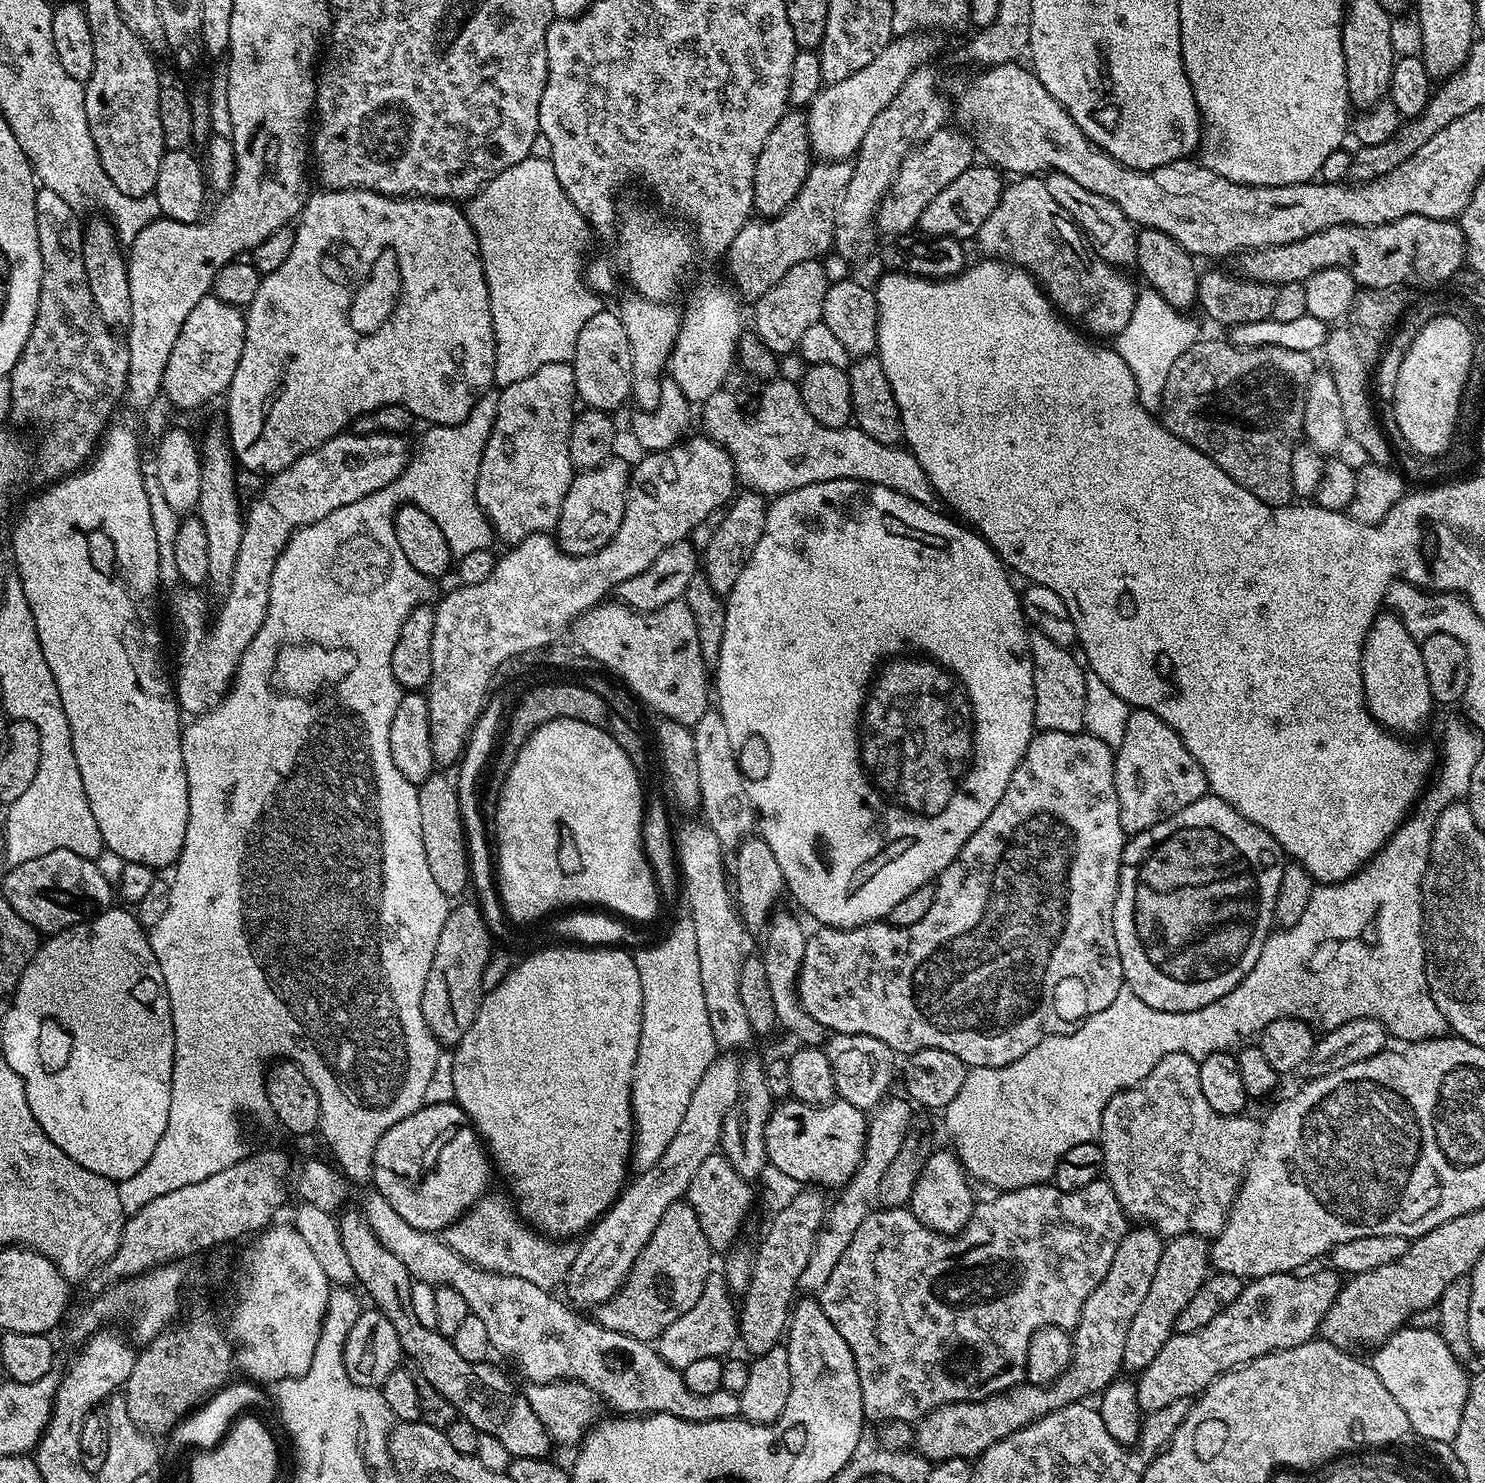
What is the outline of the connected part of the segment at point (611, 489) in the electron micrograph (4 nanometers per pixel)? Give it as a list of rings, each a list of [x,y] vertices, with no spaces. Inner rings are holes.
[[[609,458],[596,468],[585,468],[573,475],[566,498],[560,503],[560,519],[554,529],[555,539],[563,552],[572,556],[588,556],[614,538],[624,517],[630,479],[630,464],[616,459]]]

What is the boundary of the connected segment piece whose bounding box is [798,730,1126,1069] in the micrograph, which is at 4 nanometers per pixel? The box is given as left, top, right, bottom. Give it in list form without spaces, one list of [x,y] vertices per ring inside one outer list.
[[[1062,730],[1037,731],[1033,735],[1032,741],[1026,746],[1024,757],[1018,762],[1018,766],[1010,778],[1010,784],[1006,786],[1006,794],[1002,794],[1002,802],[998,802],[998,806],[994,806],[990,818],[986,818],[986,822],[982,822],[982,826],[978,826],[978,830],[974,830],[974,834],[970,834],[966,846],[962,846],[962,850],[958,850],[954,862],[950,862],[950,866],[946,866],[946,870],[940,872],[938,879],[935,881],[936,897],[934,898],[934,903],[930,905],[930,910],[923,916],[922,922],[914,922],[914,926],[906,926],[905,928],[893,928],[887,922],[863,924],[857,928],[826,928],[820,926],[815,929],[817,932],[813,936],[811,933],[807,937],[806,954],[802,958],[798,981],[800,1005],[806,1010],[806,1014],[810,1014],[810,1018],[818,1021],[829,1033],[866,1034],[870,1038],[878,1038],[878,1042],[886,1042],[886,1046],[890,1046],[892,1051],[897,1054],[911,1054],[923,1048],[937,1048],[938,1050],[946,1050],[950,1054],[954,1054],[969,1069],[1001,1068],[1006,1066],[1020,1058],[1022,1054],[1026,1054],[1034,1046],[1038,1046],[1038,1042],[1042,1042],[1045,1036],[1064,1036],[1067,1032],[1073,1032],[1089,1016],[1106,1010],[1106,1006],[1110,1006],[1110,1002],[1114,1002],[1114,998],[1118,998],[1120,991],[1126,987],[1124,971],[1122,970],[1122,958],[1118,958],[1118,942],[1114,938],[1114,902],[1116,901],[1118,886],[1120,885],[1120,865],[1124,863],[1125,843],[1126,834],[1122,830],[1120,807],[1118,806],[1118,790],[1116,789],[1116,757],[1114,749],[1106,746],[1106,742],[1102,742],[1102,738],[1094,738],[1089,732],[1083,730],[1079,732],[1063,732]]]

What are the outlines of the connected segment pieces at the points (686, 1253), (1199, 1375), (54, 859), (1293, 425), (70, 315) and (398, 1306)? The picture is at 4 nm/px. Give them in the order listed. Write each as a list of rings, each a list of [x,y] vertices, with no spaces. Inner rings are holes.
[[[687,1202],[671,1204],[650,1240],[630,1270],[623,1286],[604,1304],[595,1309],[594,1319],[597,1324],[610,1330],[618,1330],[627,1336],[639,1340],[655,1341],[671,1329],[672,1323],[702,1295],[702,1286],[714,1270],[714,1253],[702,1226],[698,1214]]]
[[[1325,1266],[1321,1272],[1316,1272],[1305,1280],[1300,1274],[1290,1272],[1249,1279],[1239,1298],[1230,1302],[1230,1306],[1226,1306],[1226,1310],[1222,1310],[1218,1318],[1210,1318],[1210,1322],[1206,1322],[1206,1326],[1202,1326],[1202,1330],[1197,1332],[1176,1332],[1166,1342],[1166,1346],[1158,1350],[1154,1362],[1150,1362],[1150,1366],[1146,1366],[1138,1373],[1134,1383],[1141,1413],[1157,1412],[1179,1400],[1195,1397],[1224,1373],[1243,1368],[1244,1365],[1268,1356],[1271,1352],[1302,1346],[1317,1335],[1320,1323],[1330,1310],[1334,1298],[1340,1293],[1341,1287],[1341,1273],[1331,1266]]]
[[[50,850],[50,854],[42,854],[38,858],[30,858],[30,862],[11,865],[7,869],[9,872],[4,876],[4,888],[2,895],[8,899],[10,906],[26,922],[30,922],[36,927],[36,931],[41,934],[55,934],[64,928],[69,928],[81,921],[87,922],[100,912],[106,912],[114,904],[114,884],[102,876],[95,860],[87,860],[74,850]]]
[[[1197,339],[1196,344],[1190,346],[1190,350],[1186,350],[1178,362],[1174,362],[1162,390],[1158,419],[1166,430],[1170,430],[1170,434],[1194,445],[1219,468],[1226,470],[1226,474],[1230,474],[1238,486],[1250,490],[1250,494],[1273,508],[1283,508],[1294,495],[1290,474],[1292,451],[1301,439],[1304,422],[1304,397],[1301,389],[1292,385],[1292,380],[1309,380],[1314,365],[1303,352],[1282,349],[1276,345],[1241,348],[1224,340]]]
[[[43,186],[37,187],[36,197],[34,198],[34,210],[36,211],[36,225],[38,226],[38,246],[40,247],[40,253],[42,254],[42,278],[40,279],[40,293],[38,294],[38,310],[36,311],[36,317],[34,318],[34,326],[30,330],[30,338],[26,338],[26,346],[22,350],[22,354],[18,358],[18,362],[12,367],[10,373],[10,394],[12,395],[12,407],[10,409],[11,419],[16,419],[20,424],[32,423],[38,431],[41,432],[40,436],[40,449],[36,452],[36,464],[40,467],[40,472],[45,476],[45,481],[55,482],[60,479],[61,476],[66,476],[71,473],[77,472],[92,459],[100,442],[100,437],[104,434],[104,429],[108,427],[110,421],[113,419],[112,411],[116,408],[116,403],[123,401],[126,396],[126,389],[128,386],[128,345],[123,339],[120,340],[115,331],[108,327],[108,323],[100,317],[98,310],[96,309],[96,303],[94,302],[94,294],[90,292],[90,286],[88,285],[88,279],[86,278],[86,266],[84,265],[84,229],[82,227],[81,217],[70,206],[66,206],[66,202],[62,202],[62,198],[58,198],[58,194],[54,194],[54,190],[45,188]]]
[[[360,1212],[339,1213],[338,1223],[342,1234],[342,1246],[354,1266],[355,1283],[364,1287],[363,1295],[372,1299],[371,1307],[386,1314],[391,1325],[398,1332],[401,1353],[412,1356],[416,1372],[443,1394],[463,1419],[470,1421],[480,1432],[496,1436],[506,1446],[509,1457],[545,1459],[554,1448],[554,1441],[546,1426],[534,1414],[523,1391],[492,1362],[466,1362],[458,1350],[454,1350],[451,1339],[437,1332],[435,1328],[422,1326],[412,1309],[410,1292],[414,1283],[412,1275],[402,1262],[374,1234],[370,1220]]]

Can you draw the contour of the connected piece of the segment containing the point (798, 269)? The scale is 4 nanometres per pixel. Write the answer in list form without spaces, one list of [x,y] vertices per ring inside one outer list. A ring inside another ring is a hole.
[[[820,260],[798,262],[776,285],[770,286],[762,298],[755,301],[755,335],[772,353],[782,354],[799,345],[802,334],[808,327],[821,323],[824,315],[824,299],[828,293],[829,279]]]

